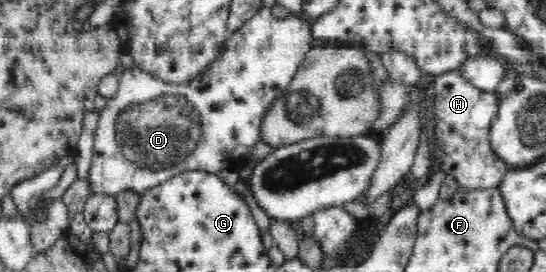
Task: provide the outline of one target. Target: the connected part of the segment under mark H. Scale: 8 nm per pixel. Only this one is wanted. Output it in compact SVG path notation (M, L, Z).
M458 69L434 78L434 94L435 146L443 152L439 170L453 176L459 188L464 190L498 187L509 170L494 154L490 142L491 122L498 115L498 95L476 88Z

